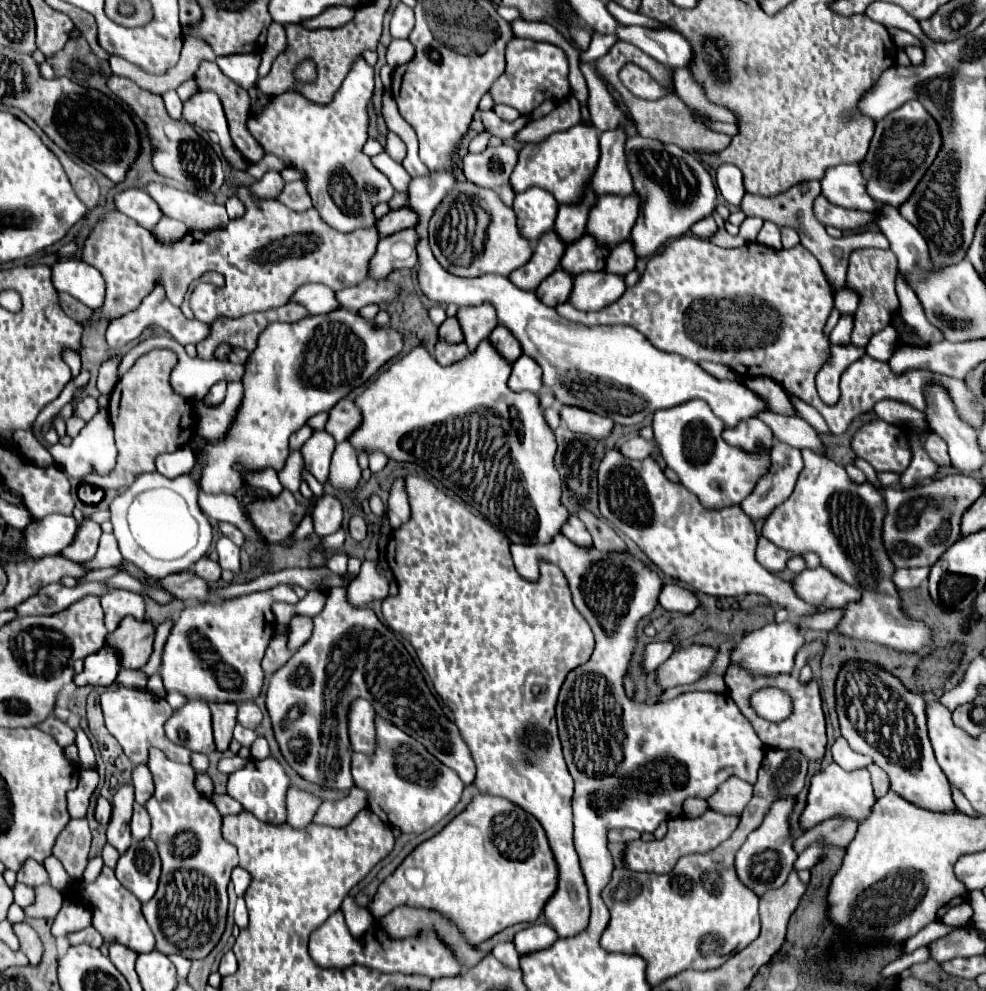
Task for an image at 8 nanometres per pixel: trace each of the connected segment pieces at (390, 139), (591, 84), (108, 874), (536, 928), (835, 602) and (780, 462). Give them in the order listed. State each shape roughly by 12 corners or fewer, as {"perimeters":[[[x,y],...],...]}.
{"perimeters":[[[391,131],[386,152],[399,163],[405,158],[404,142]],[[594,65],[580,69],[588,83],[588,109],[598,131],[616,129],[620,109]],[[104,867],[78,897],[106,943],[148,953],[154,935],[140,901]],[[532,925],[514,937],[518,953],[550,947],[556,931]],[[824,567],[796,575],[812,605],[834,609],[860,601],[858,587]],[[776,441],[770,467],[740,503],[766,519],[790,497],[802,465],[800,449]]]}

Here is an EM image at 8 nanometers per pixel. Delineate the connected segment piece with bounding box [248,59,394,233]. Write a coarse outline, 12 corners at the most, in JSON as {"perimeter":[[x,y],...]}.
{"perimeter":[[374,67],[328,105],[272,97],[248,129],[306,171],[314,209],[350,233],[394,187],[362,153]]}

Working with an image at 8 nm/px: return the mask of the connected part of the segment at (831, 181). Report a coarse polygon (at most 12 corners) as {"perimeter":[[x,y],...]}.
{"perimeter":[[862,161],[828,169],[822,195],[832,203],[876,211]]}

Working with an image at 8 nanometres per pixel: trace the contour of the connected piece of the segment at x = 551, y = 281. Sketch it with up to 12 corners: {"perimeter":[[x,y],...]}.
{"perimeter":[[556,269],[536,295],[548,307],[566,303],[572,275]]}

